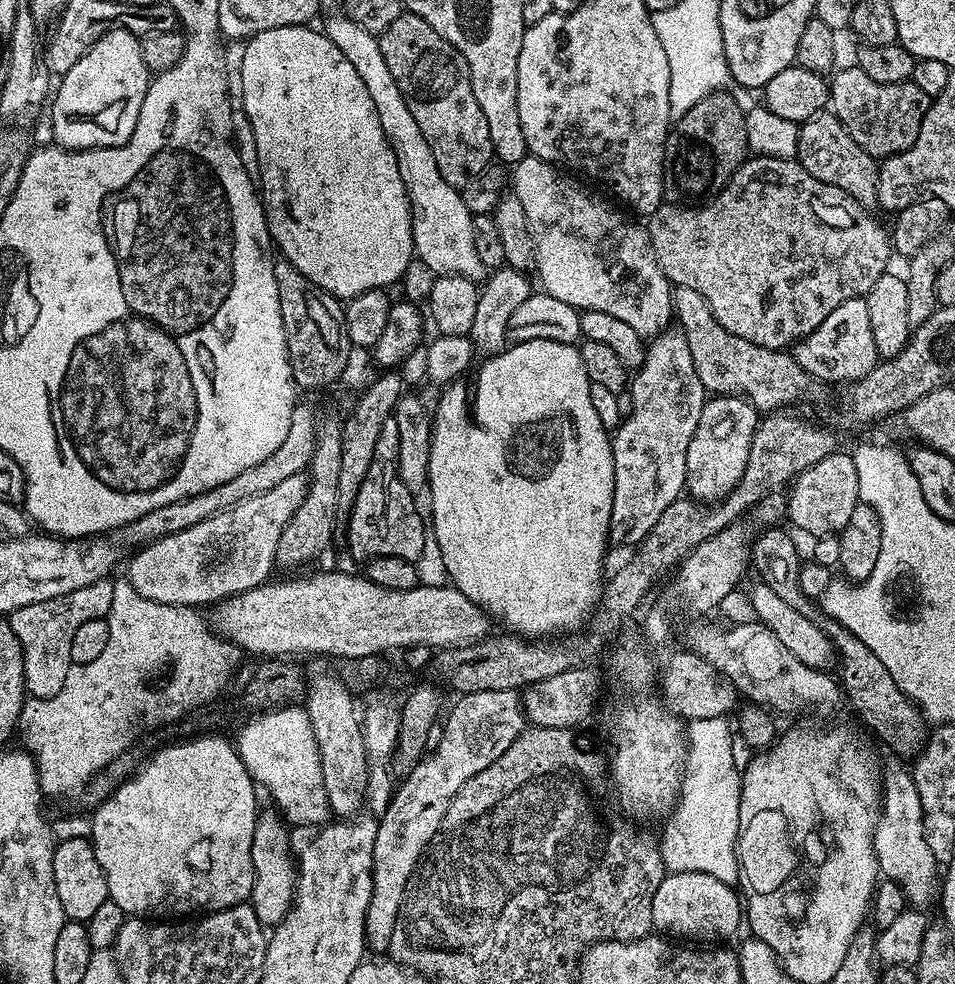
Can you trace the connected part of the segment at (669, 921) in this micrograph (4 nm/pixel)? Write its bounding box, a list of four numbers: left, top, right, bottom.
[651,872,744,938]

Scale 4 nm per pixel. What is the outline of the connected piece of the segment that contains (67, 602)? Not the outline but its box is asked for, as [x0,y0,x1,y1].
[10,578,114,700]

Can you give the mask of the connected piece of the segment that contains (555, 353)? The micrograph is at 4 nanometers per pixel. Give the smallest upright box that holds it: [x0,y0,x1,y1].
[426,340,614,638]

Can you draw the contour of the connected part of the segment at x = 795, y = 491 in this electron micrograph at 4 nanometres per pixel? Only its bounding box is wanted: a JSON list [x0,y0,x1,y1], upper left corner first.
[786,451,861,538]

